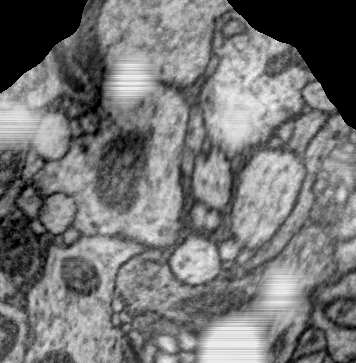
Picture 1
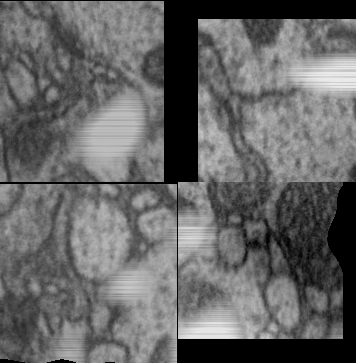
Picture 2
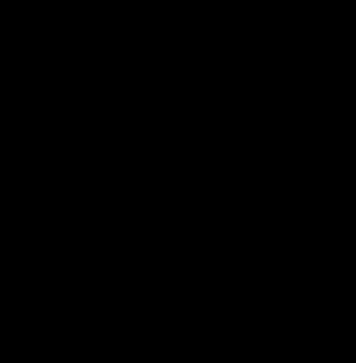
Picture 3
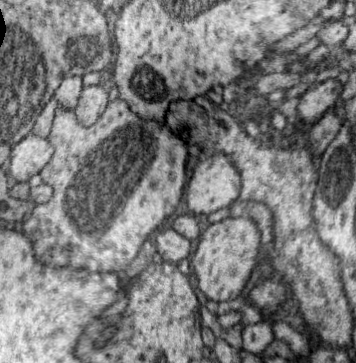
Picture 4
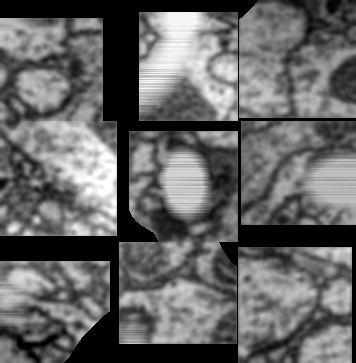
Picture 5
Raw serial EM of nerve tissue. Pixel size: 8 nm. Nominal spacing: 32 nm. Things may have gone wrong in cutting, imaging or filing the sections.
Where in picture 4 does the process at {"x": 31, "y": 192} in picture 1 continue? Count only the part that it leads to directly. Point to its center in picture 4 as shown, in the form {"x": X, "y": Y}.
{"x": 67, "y": 94}

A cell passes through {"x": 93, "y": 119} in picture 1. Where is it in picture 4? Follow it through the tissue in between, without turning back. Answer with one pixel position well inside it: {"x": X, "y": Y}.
{"x": 40, "y": 194}

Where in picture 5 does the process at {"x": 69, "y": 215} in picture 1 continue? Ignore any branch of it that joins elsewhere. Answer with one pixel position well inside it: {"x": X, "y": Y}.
{"x": 229, "y": 67}

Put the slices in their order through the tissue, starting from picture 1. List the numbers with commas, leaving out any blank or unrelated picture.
1, 2, 5, 4

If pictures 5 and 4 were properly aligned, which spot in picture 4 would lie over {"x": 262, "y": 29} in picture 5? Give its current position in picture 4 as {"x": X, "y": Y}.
{"x": 5, "y": 285}

